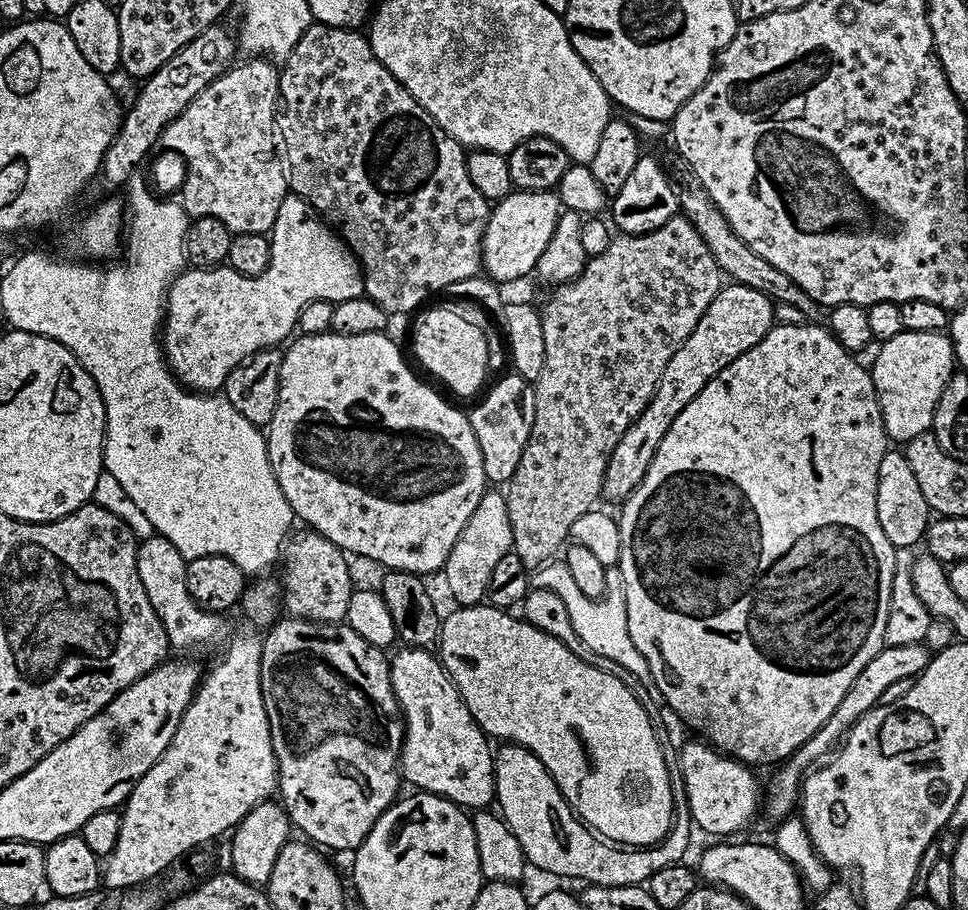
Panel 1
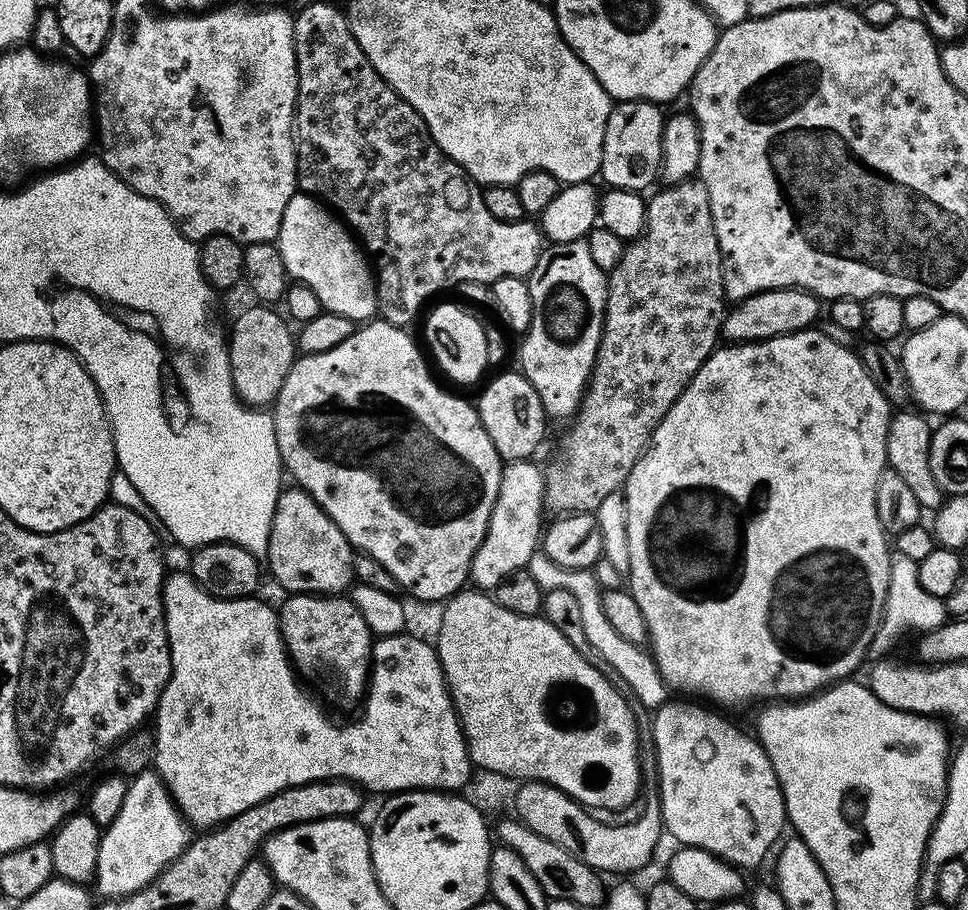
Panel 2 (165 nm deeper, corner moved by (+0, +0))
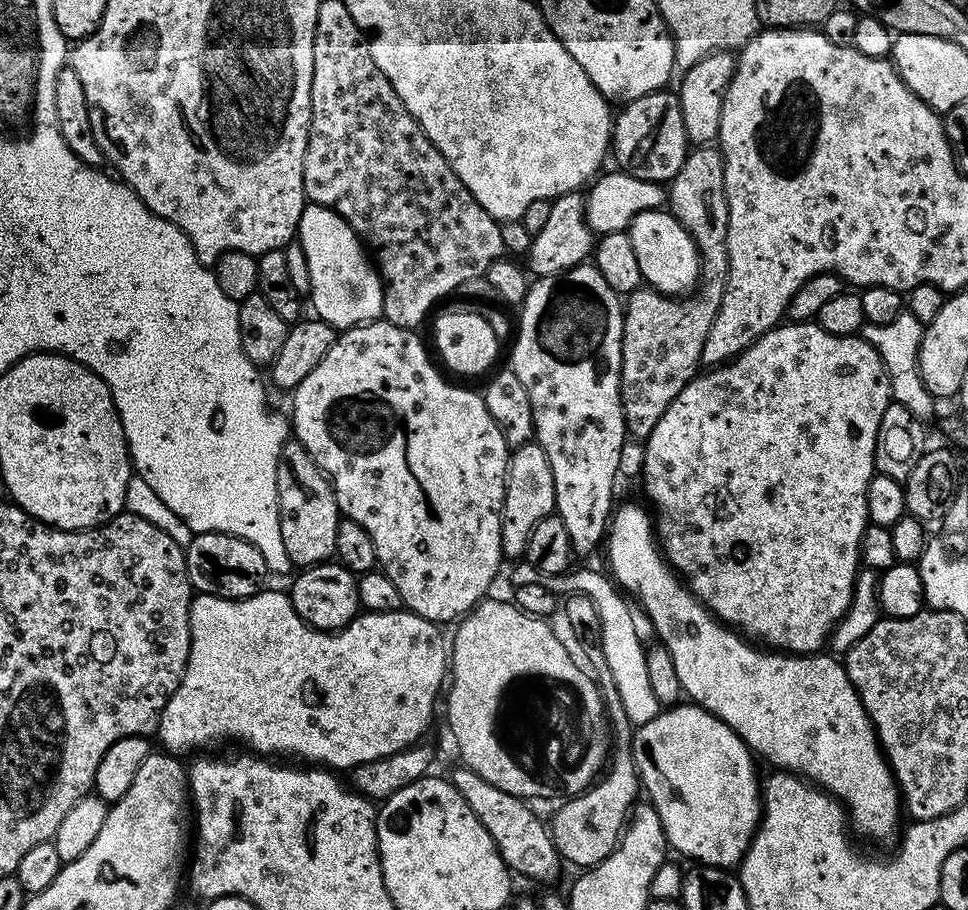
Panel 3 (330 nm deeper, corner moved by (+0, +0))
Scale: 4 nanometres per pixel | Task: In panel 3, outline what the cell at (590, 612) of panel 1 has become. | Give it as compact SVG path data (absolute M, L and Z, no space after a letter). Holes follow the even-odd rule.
M516 562L512 568L512 584L515 587L530 583L544 584L555 594L579 594L594 602L594 610L598 610L598 618L602 626L602 654L606 654L606 666L610 666L610 674L618 686L618 694L622 697L622 706L626 709L626 718L634 726L650 722L662 711L661 704L651 689L646 668L646 644L638 640L634 631L633 620L628 611L629 603L622 595L621 589L603 571L595 572L592 568L584 568L581 572L569 570L563 576L547 576L527 562Z

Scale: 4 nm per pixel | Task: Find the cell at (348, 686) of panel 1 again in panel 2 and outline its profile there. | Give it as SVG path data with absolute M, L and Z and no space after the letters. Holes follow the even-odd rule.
M292 594L284 605L279 605L280 636L284 640L284 649L288 651L288 659L296 669L297 677L303 678L309 685L313 684L325 701L329 700L336 708L352 708L365 699L372 666L372 645L374 637L366 626L362 614L358 614L358 606L344 594L339 596L301 596Z

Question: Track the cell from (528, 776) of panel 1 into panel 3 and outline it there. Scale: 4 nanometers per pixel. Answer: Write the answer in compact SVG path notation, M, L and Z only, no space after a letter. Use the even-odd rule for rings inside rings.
M579 594L567 597L568 612L572 615L572 632L580 639L584 647L584 656L588 659L587 667L595 682L602 686L602 694L606 697L606 721L612 727L610 732L610 763L607 776L599 779L591 787L576 797L567 799L561 810L550 824L552 839L565 861L579 865L587 870L602 863L612 851L618 847L622 839L622 829L629 819L630 813L641 795L642 785L640 773L636 770L632 741L634 725L626 718L626 709L622 706L622 697L618 694L618 686L610 674L610 666L606 666L606 654L602 654L602 626L598 618L598 610L594 610L594 602Z

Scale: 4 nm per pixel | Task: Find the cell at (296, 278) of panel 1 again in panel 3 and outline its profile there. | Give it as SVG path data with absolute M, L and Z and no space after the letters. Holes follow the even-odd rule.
M311 202L305 203L298 229L298 243L306 254L310 266L310 301L316 307L315 315L337 330L357 328L359 324L379 321L384 315L384 285L374 267L361 237L332 208Z

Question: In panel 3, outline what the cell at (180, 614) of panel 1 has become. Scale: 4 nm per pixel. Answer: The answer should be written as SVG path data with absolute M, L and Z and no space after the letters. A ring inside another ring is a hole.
M261 590L254 593L253 596L247 596L244 600L224 600L220 596L206 596L203 594L196 594L192 597L192 605L190 606L190 654L188 655L188 661L186 662L186 670L182 674L182 682L178 686L178 690L174 690L174 694L166 702L166 706L162 710L160 715L160 726L158 729L158 737L165 749L172 754L181 754L180 752L196 752L199 748L208 748L211 744L220 744L223 740L233 740L236 744L245 744L247 751L252 754L259 754L264 758L292 758L288 756L297 756L297 761L307 762L312 766L323 766L329 770L351 770L356 768L359 764L365 764L366 762L374 762L378 758L386 758L390 754L400 752L403 748L410 748L413 744L417 743L421 739L420 736L428 727L432 724L432 715L436 712L436 699L441 699L442 689L446 684L446 669L450 664L450 656L446 651L446 638L444 642L444 636L439 627L433 624L431 620L422 618L416 612L410 612L407 610L401 610L398 612L364 612L363 614L354 617L347 624L345 628L337 628L330 632L321 632L319 628L311 628L301 616L297 614L292 605L292 597L287 591L284 592L268 592L269 590Z

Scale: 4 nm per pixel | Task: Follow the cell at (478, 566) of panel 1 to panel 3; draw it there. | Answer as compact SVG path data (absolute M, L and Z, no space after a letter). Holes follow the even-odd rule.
M529 442L515 449L508 458L508 479L504 485L504 505L500 511L500 541L504 556L520 558L527 553L530 534L534 534L534 526L542 522L542 518L553 515L556 506L554 498L554 474L550 474L550 462L546 462L546 454L542 446Z

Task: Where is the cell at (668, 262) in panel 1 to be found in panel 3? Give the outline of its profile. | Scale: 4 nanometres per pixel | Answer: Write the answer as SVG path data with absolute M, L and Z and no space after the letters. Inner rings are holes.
M696 146L689 151L688 157L682 162L682 170L678 170L676 177L667 185L666 208L667 211L671 212L674 218L678 218L678 222L689 232L692 236L692 241L696 244L696 248L700 251L700 278L698 287L695 291L685 295L683 298L666 296L663 292L658 292L654 288L641 286L623 301L624 329L622 330L620 397L622 398L622 406L624 407L624 422L628 425L628 436L632 438L637 436L637 438L640 439L640 442L647 441L648 435L654 430L654 426L658 426L662 414L666 414L670 402L674 402L674 398L678 398L678 394L681 390L692 381L693 376L697 375L698 369L701 367L700 359L702 358L702 346L706 346L706 334L710 334L710 326L714 326L714 318L722 306L722 294L724 293L724 287L728 281L728 203L726 202L726 194L724 193L724 156L720 152L719 147Z

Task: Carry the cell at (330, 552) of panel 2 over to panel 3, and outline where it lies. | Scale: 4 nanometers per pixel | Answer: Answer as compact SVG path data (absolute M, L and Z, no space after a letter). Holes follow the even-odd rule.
M290 438L282 446L278 458L278 470L276 471L276 489L278 490L278 518L282 530L282 543L286 545L286 554L290 554L293 565L301 569L311 568L313 564L323 564L331 561L336 554L336 531L342 519L342 513L336 495L332 489L332 483L328 481L324 471L310 458L306 446L295 438Z

